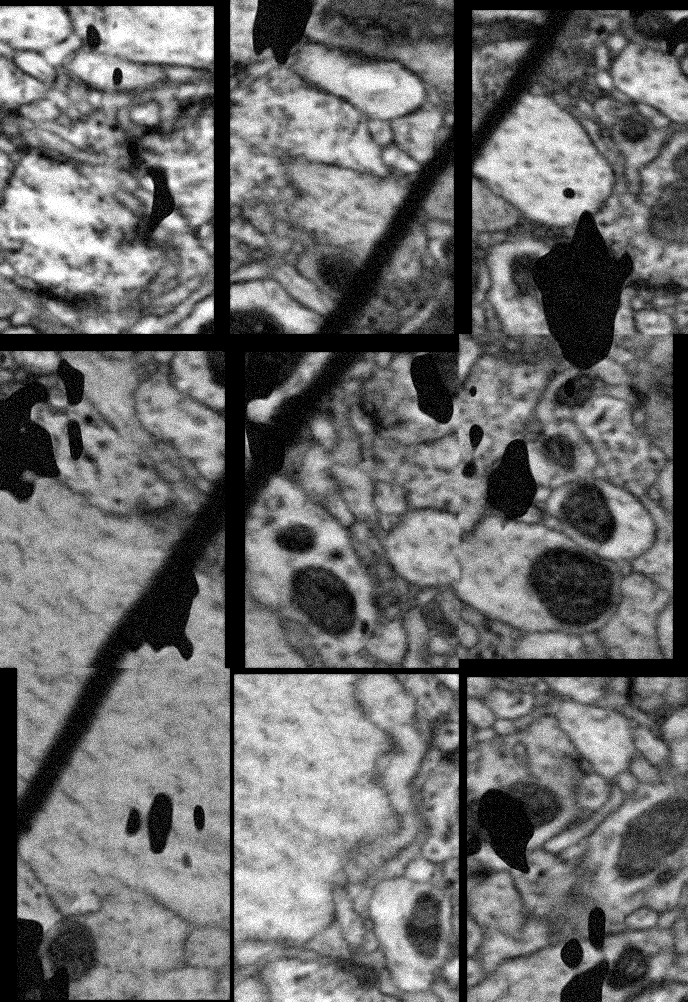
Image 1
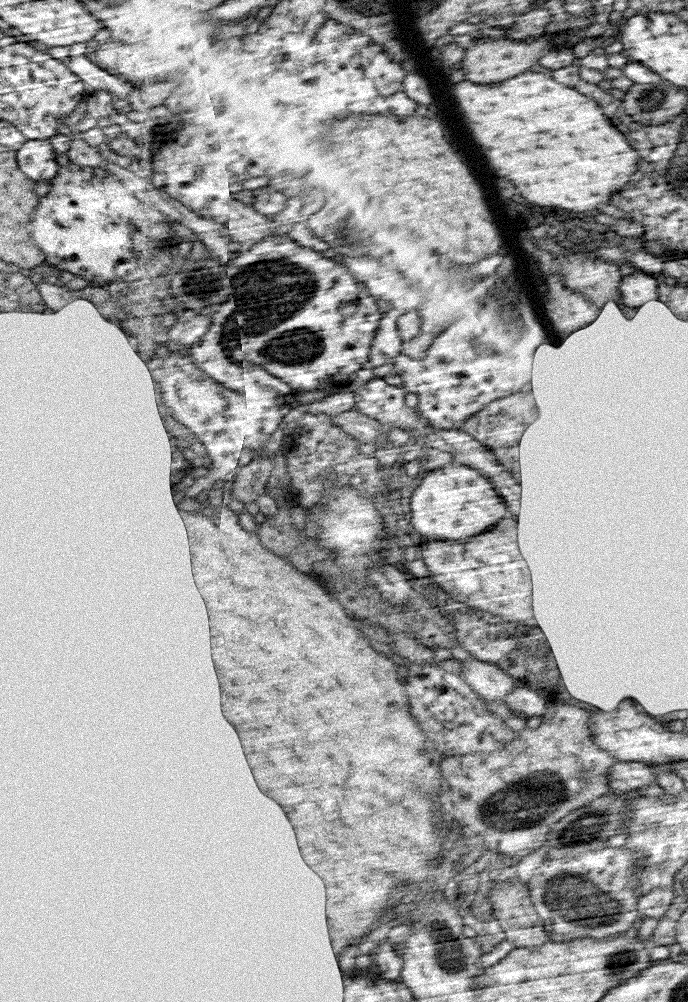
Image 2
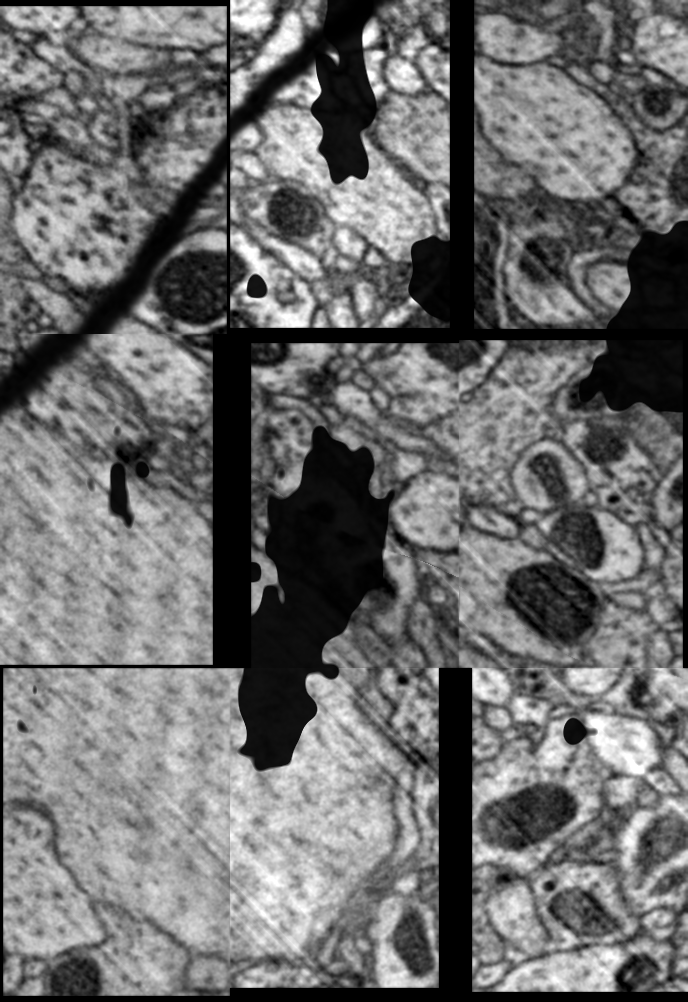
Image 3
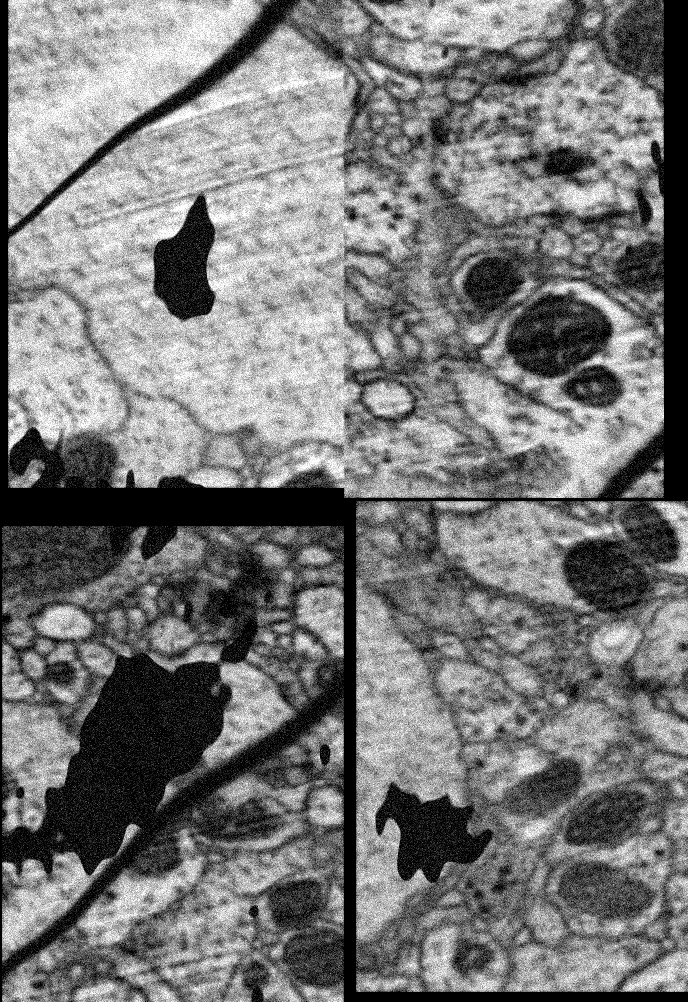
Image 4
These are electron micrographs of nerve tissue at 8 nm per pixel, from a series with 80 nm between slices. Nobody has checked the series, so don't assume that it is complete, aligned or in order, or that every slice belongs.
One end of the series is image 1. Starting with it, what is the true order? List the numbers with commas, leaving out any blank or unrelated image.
1, 3, 2, 4

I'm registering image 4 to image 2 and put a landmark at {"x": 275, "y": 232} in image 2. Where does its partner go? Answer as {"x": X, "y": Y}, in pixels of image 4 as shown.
{"x": 561, "y": 268}

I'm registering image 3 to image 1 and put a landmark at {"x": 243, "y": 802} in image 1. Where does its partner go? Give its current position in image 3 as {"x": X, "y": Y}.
{"x": 232, "y": 809}

